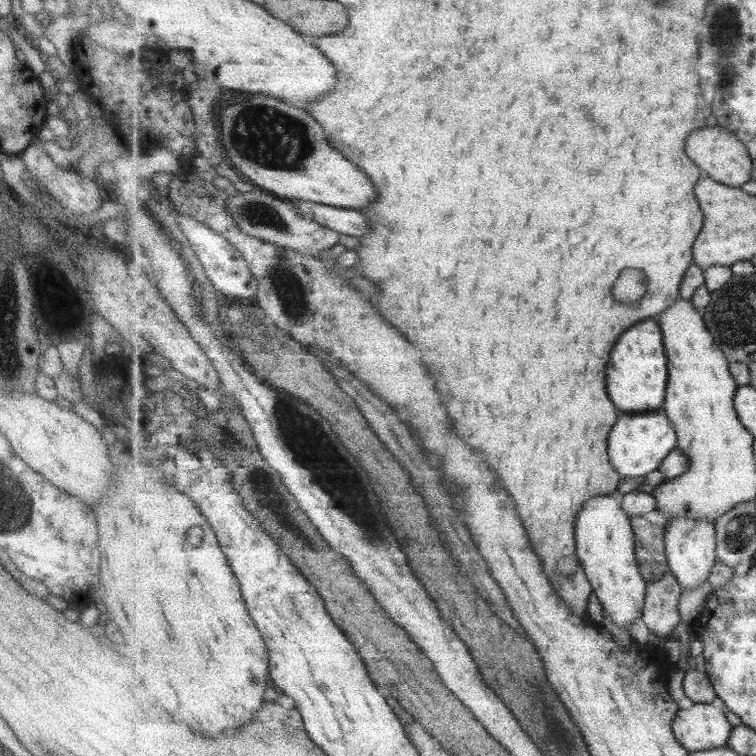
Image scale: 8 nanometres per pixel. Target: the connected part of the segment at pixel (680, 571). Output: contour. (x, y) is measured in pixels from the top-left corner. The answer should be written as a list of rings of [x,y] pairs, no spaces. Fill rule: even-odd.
[[[674,518],[674,520],[667,521],[665,525],[668,565],[682,586],[682,590],[693,590],[705,584],[717,564],[718,537],[714,524],[715,522],[710,520],[697,518]]]

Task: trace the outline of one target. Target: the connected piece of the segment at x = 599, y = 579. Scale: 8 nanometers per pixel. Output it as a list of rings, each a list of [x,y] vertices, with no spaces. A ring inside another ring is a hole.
[[[618,494],[594,496],[584,504],[576,524],[576,541],[578,556],[582,559],[586,575],[594,587],[594,594],[602,606],[606,616],[622,630],[627,630],[629,624],[643,618],[646,605],[648,580],[643,576],[636,557],[636,534],[632,525],[632,517],[623,510],[622,501]]]

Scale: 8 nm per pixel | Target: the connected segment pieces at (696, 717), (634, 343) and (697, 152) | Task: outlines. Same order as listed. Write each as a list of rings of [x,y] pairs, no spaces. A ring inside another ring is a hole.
[[[697,704],[688,709],[680,710],[673,727],[675,738],[682,743],[691,753],[703,750],[715,750],[728,746],[731,729],[735,726],[729,724],[727,716],[721,708],[715,708],[713,704]]]
[[[647,319],[637,323],[629,332],[623,334],[619,344],[613,350],[609,362],[609,394],[611,400],[623,412],[655,411],[663,408],[668,385],[670,384],[670,370],[668,367],[664,334],[659,322]]]
[[[721,125],[695,130],[695,134],[687,138],[687,154],[691,154],[691,160],[701,168],[703,175],[727,186],[740,187],[747,184],[751,180],[751,172],[755,170],[754,159],[750,157],[746,143]]]

